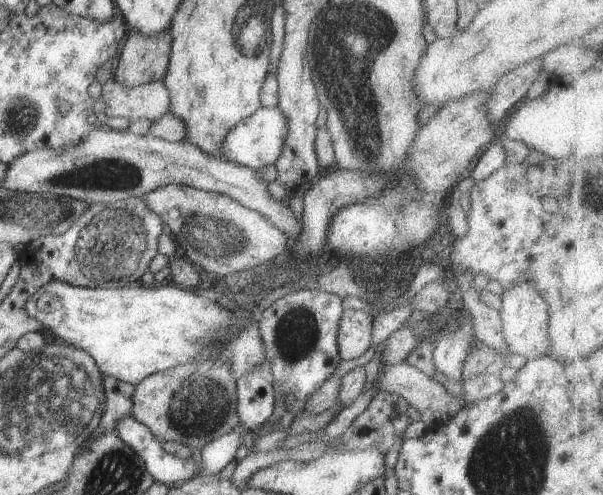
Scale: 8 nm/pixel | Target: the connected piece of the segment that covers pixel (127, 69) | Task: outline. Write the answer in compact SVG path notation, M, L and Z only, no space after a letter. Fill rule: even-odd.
M171 28L149 36L133 31L119 54L119 65L112 78L129 88L163 79L168 69L171 39Z

